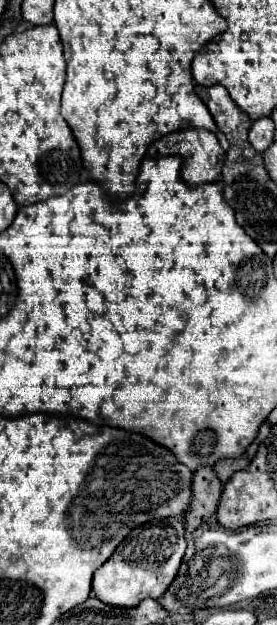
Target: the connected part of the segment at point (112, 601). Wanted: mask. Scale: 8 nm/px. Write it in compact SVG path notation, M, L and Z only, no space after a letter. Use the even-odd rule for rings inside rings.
M166 517L138 525L116 547L112 557L94 573L92 593L112 607L136 607L146 597L160 599L178 573L184 549L184 525L180 519Z

